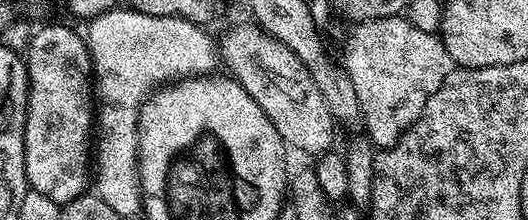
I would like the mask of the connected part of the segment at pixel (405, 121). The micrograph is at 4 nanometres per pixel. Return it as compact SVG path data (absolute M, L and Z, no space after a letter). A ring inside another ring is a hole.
M405 16L359 21L346 43L344 68L360 99L362 125L371 146L390 149L412 128L424 111L424 103L449 75L452 62L441 36L412 27Z

